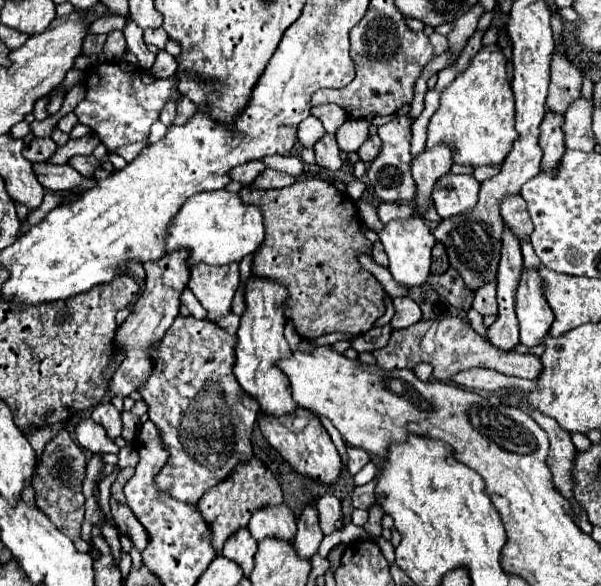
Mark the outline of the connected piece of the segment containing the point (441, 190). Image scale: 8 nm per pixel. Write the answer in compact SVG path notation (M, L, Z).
M443 174L431 192L437 214L449 218L461 212L467 212L475 206L479 192L479 182L467 174Z

